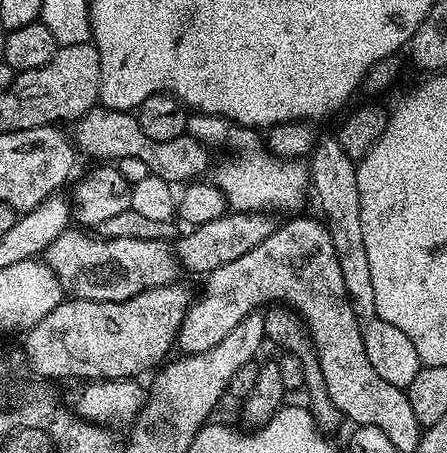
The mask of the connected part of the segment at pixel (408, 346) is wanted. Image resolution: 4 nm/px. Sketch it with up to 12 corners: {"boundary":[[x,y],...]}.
{"boundary":[[336,137],[308,157],[366,357],[405,390],[422,367],[376,315],[357,164]]}

